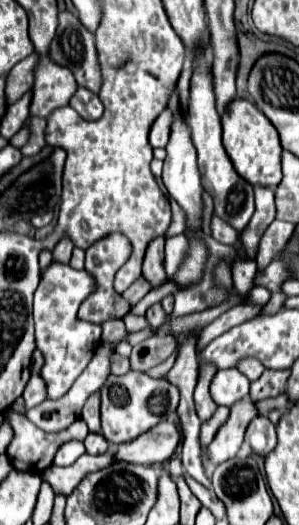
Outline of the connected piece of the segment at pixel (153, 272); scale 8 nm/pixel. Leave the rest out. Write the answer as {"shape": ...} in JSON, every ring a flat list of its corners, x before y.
{"shape":[[159,235,149,243,143,259,143,275,149,279,153,287,167,279,163,271,163,245,165,245,165,235]]}

